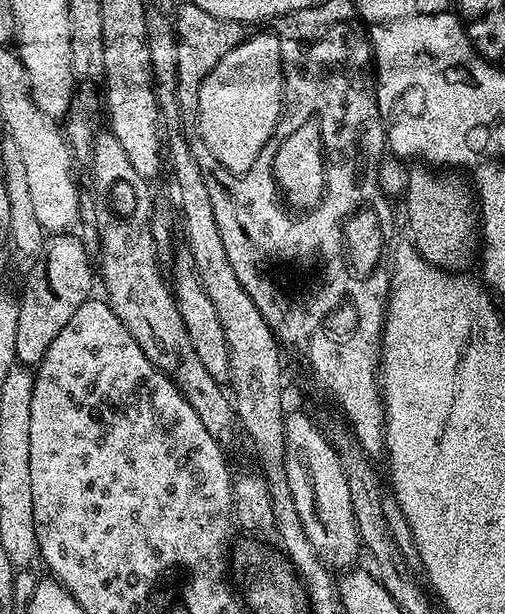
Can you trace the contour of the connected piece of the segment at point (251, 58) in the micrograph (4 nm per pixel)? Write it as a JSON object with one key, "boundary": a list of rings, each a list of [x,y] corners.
{"boundary":[[[271,30],[259,34],[252,33],[222,56],[221,61],[217,62],[213,70],[202,80],[201,90],[198,91],[199,133],[205,139],[208,155],[229,170],[230,175],[243,176],[250,173],[277,124],[280,123],[281,110],[282,56],[278,36]]]}

